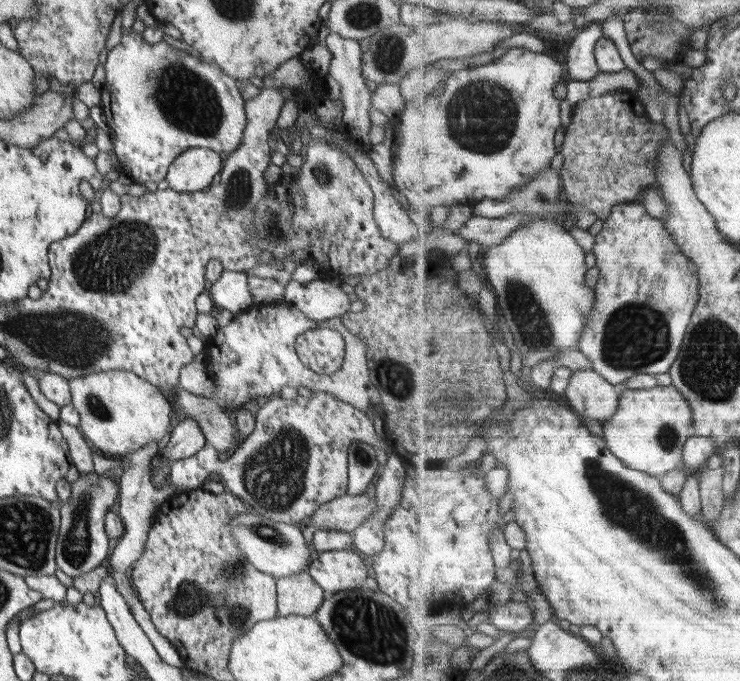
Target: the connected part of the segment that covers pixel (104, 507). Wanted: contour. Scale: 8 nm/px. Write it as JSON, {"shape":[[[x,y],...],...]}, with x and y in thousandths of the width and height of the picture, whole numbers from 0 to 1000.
{"shape":[[[108,695],[107,700],[96,711],[96,730],[89,737],[81,737],[82,774],[77,790],[74,824],[77,834],[93,847],[111,847],[112,843],[127,837],[131,831],[142,828],[146,819],[146,789],[142,780],[142,758],[147,753],[149,743],[157,737],[159,715],[154,702],[145,695]]]}

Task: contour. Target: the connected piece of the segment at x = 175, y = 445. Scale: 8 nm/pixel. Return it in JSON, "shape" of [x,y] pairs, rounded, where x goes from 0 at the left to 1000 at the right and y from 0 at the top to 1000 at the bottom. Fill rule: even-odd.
{"shape":[[[243,614],[242,621],[235,624],[222,667],[215,668],[235,675],[254,673],[268,665],[281,652],[270,631],[268,620],[261,614]]]}

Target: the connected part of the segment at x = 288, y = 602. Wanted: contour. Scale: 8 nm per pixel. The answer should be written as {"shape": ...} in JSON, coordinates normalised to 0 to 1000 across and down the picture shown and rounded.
{"shape":[[[416,840],[384,846],[373,852],[377,903],[424,906],[441,871]]]}

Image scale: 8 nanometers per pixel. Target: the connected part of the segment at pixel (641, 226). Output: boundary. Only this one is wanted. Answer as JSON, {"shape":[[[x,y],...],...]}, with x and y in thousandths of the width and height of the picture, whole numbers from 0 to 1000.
{"shape":[[[872,297],[834,300],[807,351],[803,370],[812,396],[812,413],[805,419],[808,446],[795,471],[784,512],[800,527],[805,545],[836,568],[864,548],[905,549],[920,524],[950,435],[946,389],[926,372],[900,323],[878,314]]]}

